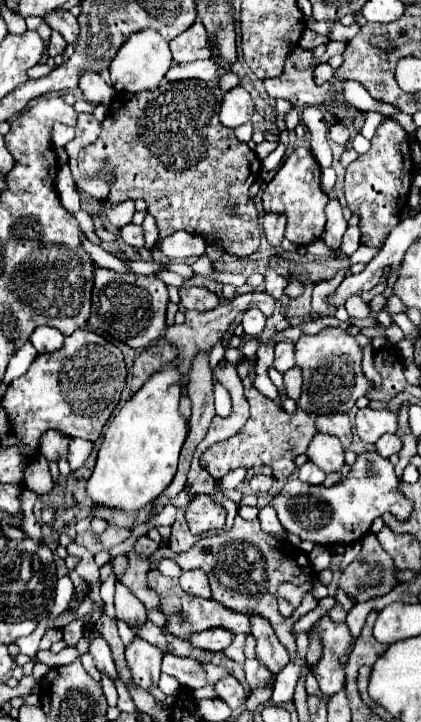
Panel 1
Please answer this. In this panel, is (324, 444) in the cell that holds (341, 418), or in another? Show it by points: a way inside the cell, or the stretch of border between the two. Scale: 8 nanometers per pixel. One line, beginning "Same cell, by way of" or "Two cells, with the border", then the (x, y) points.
Two cells, with the border (320, 433), (326, 435), (333, 435), (334, 437), (337, 437), (345, 450)

